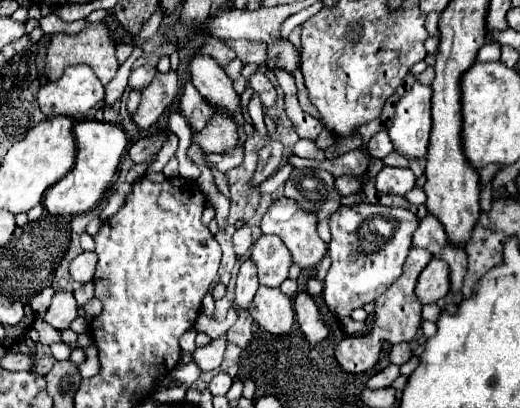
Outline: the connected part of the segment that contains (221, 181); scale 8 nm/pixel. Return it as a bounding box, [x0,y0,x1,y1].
[203,157,229,199]

